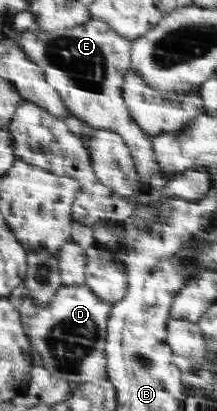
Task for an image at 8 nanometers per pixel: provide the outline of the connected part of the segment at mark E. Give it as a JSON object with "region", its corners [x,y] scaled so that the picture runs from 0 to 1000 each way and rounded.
{"region":[[[415,46],[382,61],[300,71],[134,63],[78,109],[194,168],[212,200],[263,219],[327,280],[433,311],[525,319],[576,341],[650,448],[668,445],[696,460],[751,460],[779,445],[728,404],[705,333],[604,285],[576,248],[562,207],[594,180],[613,100],[558,90],[488,54]]]}

